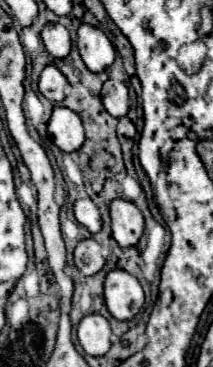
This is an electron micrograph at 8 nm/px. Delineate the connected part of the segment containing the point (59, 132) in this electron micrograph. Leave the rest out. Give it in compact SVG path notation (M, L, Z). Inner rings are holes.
M64 106L54 108L48 122L48 132L62 152L76 152L86 140L80 116Z

